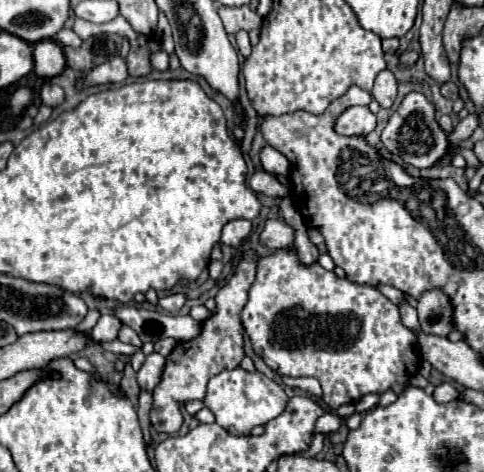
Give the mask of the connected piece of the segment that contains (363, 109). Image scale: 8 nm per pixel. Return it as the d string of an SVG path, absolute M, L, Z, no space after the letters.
M352 106L344 110L334 126L334 130L342 136L358 136L368 134L376 128L376 114L370 112L368 106Z

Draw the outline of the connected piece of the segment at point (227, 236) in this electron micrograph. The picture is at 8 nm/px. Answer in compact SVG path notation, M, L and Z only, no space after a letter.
M232 220L224 226L220 242L238 248L242 244L242 240L250 234L250 228L252 228L252 224L248 220Z

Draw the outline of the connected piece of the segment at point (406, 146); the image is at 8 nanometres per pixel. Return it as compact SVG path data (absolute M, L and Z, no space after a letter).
M410 92L404 96L382 132L382 142L394 156L402 156L406 164L412 164L416 168L432 168L452 152L448 134L436 122L436 108L422 92Z

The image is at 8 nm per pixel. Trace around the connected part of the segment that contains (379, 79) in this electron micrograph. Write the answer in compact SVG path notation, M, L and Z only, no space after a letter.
M382 70L376 76L374 88L370 92L372 92L372 98L380 102L382 108L390 108L394 104L394 98L396 98L396 78L394 78L394 74L390 70Z

